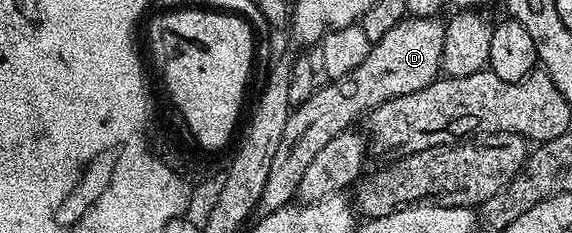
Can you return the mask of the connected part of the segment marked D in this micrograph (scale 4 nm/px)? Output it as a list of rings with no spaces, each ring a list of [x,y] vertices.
[[[407,17],[387,32],[387,37],[370,46],[367,57],[351,77],[335,79],[318,86],[313,95],[294,106],[283,129],[279,149],[271,160],[271,173],[267,173],[267,185],[263,185],[263,197],[259,204],[262,216],[275,213],[275,209],[290,206],[294,202],[303,173],[315,158],[315,153],[332,138],[350,130],[357,118],[373,111],[383,101],[419,93],[442,74],[441,58],[445,45],[445,23],[440,18],[419,19]]]

